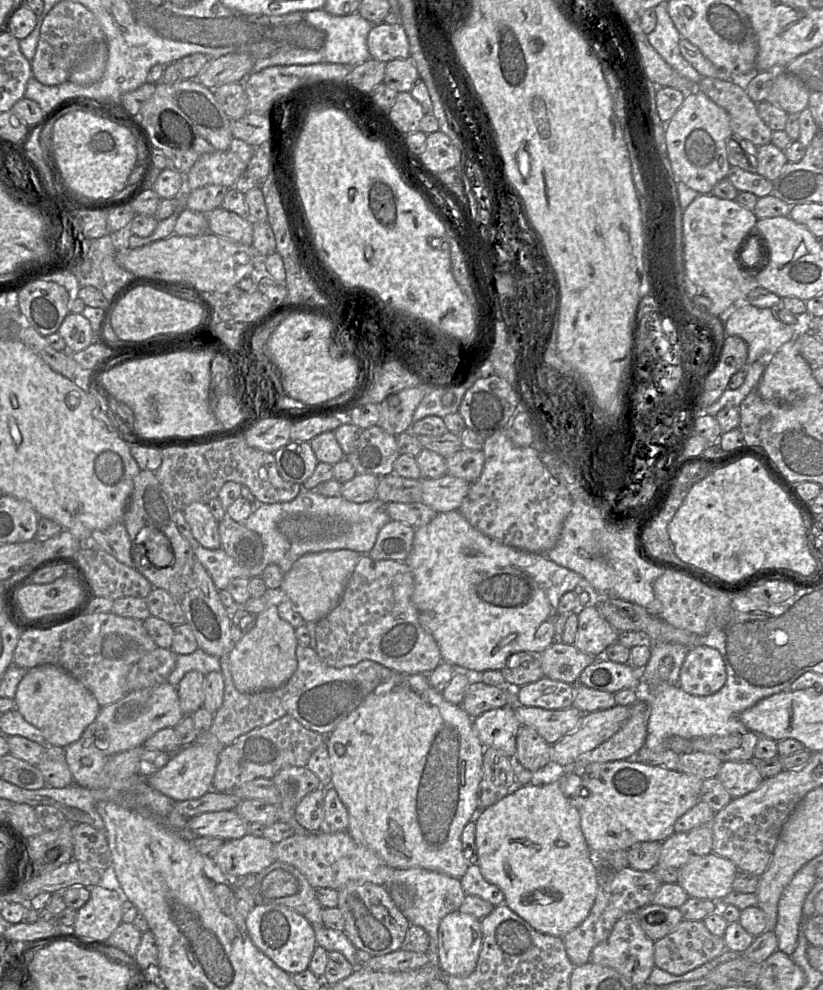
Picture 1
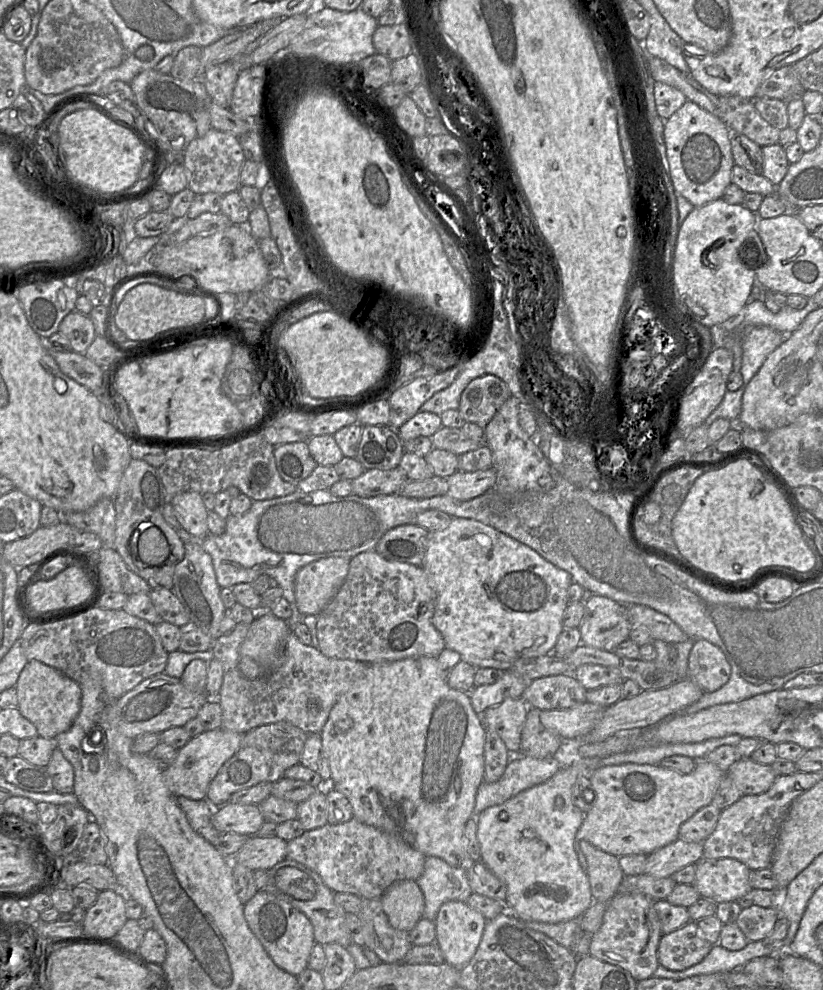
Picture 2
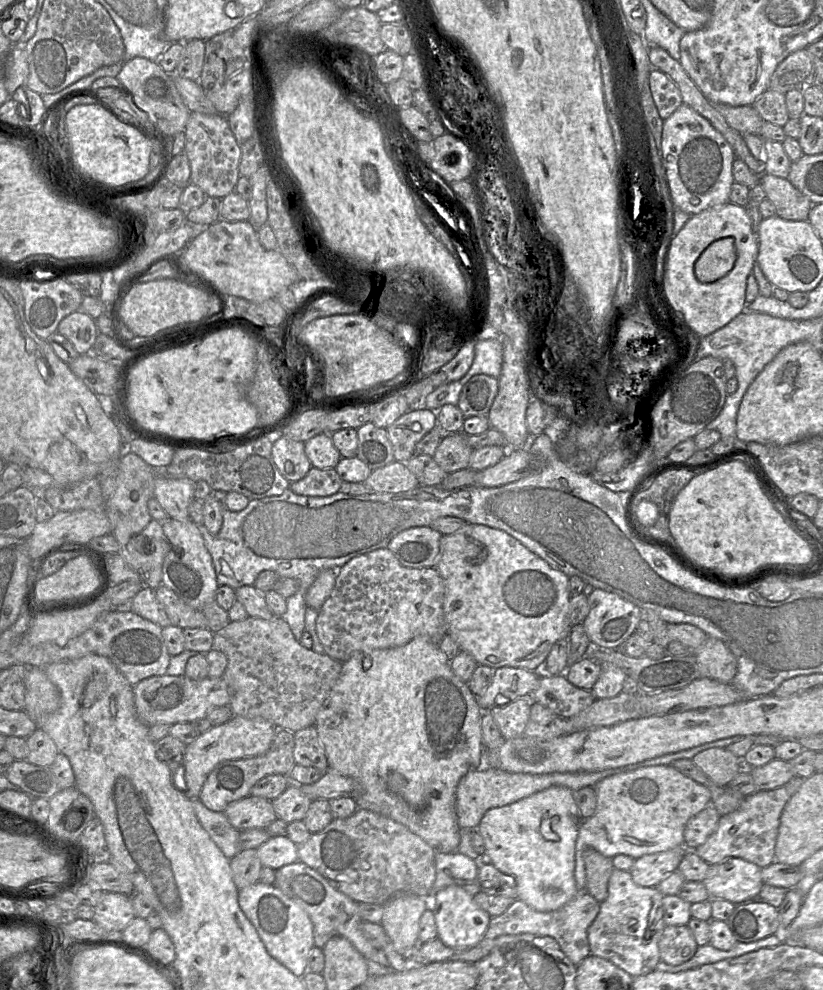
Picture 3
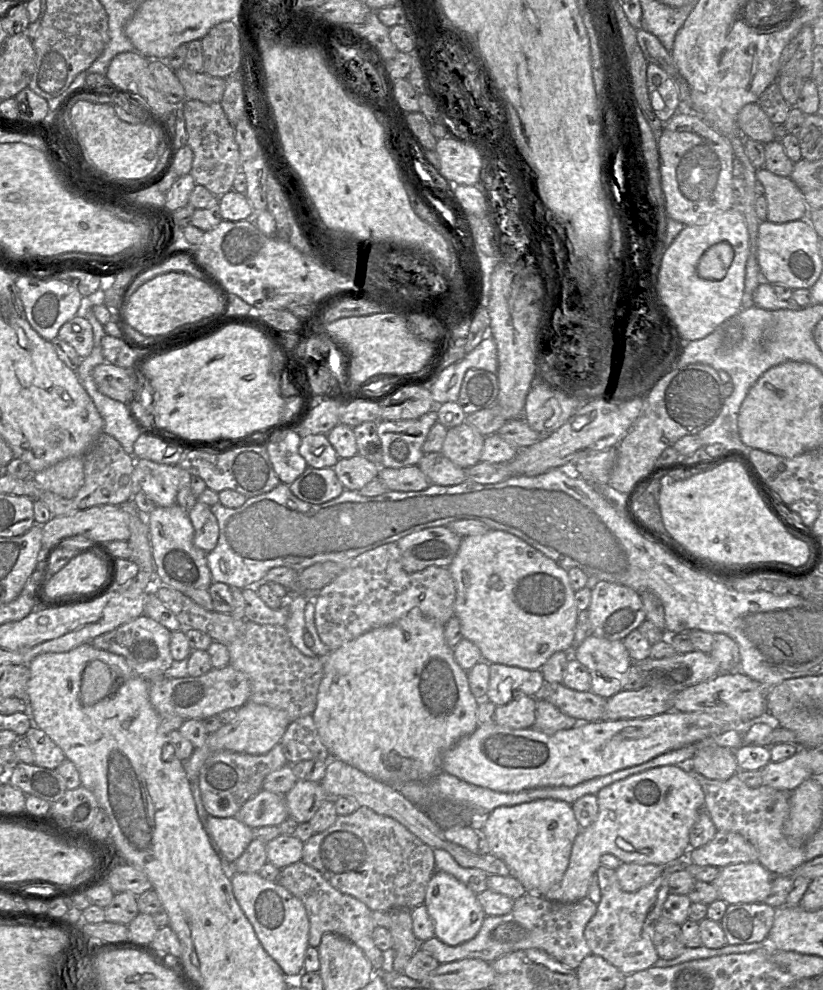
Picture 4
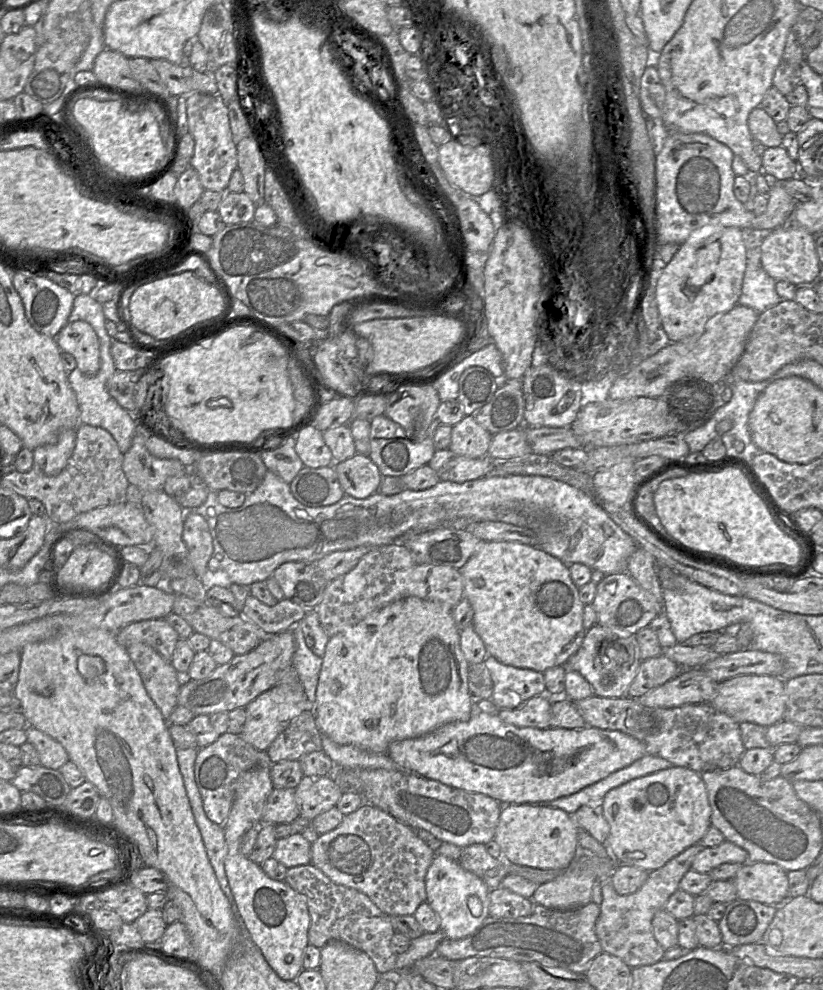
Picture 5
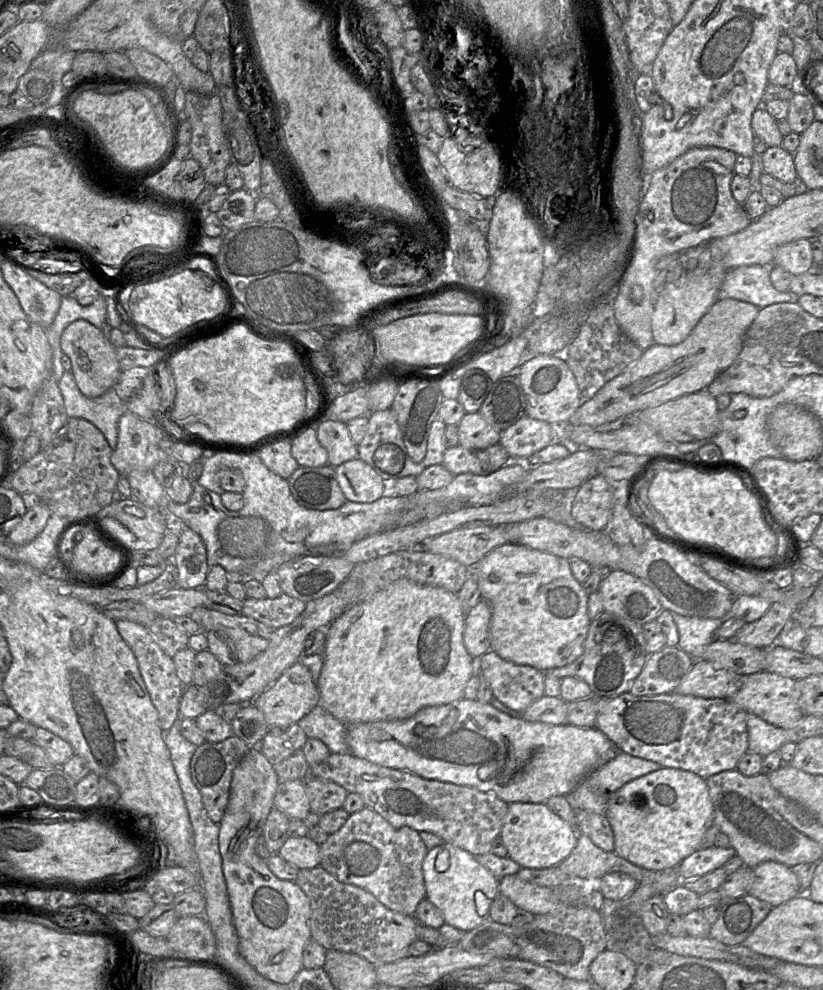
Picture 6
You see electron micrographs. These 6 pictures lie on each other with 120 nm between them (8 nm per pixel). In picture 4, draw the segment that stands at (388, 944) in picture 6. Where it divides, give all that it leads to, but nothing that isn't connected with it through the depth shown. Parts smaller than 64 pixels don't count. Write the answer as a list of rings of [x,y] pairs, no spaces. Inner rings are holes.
[[[302,861],[281,869],[278,883],[300,899],[305,906],[309,920],[309,946],[317,948],[325,933],[338,934],[362,950],[374,971],[382,970],[383,952],[372,939],[376,925],[372,918],[372,911],[364,903],[335,889],[319,871]]]

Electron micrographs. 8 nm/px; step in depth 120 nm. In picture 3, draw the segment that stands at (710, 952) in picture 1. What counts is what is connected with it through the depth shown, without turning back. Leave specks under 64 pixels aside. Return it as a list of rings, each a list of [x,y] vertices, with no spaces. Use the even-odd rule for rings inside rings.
[[[688,925],[665,926],[658,943],[660,960],[677,966],[691,959],[698,944]]]

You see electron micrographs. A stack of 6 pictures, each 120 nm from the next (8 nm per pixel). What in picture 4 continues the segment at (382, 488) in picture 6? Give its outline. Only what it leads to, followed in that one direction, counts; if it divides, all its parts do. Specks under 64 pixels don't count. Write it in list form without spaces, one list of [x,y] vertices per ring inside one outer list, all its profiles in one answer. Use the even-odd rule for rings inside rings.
[[[356,454],[351,458],[339,458],[333,469],[344,489],[359,491],[362,487],[378,476],[380,466],[378,464],[374,464],[359,454]]]

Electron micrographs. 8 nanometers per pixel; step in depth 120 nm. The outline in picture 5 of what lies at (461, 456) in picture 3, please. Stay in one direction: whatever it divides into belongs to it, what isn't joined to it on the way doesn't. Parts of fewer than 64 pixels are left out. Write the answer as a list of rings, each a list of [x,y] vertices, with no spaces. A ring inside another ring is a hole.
[[[465,415],[459,423],[452,427],[448,449],[466,458],[482,458],[487,455],[492,436],[477,423],[473,415]]]

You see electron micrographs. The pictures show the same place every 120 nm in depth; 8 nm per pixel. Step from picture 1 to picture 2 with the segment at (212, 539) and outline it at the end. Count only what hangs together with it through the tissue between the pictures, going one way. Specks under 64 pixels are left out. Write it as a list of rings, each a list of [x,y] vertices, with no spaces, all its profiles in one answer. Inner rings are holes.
[[[184,492],[174,496],[170,502],[180,526],[189,534],[205,539],[209,533],[207,509],[198,492]]]

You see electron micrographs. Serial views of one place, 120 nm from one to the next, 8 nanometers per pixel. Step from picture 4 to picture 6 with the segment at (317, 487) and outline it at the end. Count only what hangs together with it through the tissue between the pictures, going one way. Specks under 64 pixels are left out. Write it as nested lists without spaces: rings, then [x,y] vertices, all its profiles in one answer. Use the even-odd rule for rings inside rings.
[[[330,465],[299,466],[287,480],[293,498],[307,509],[338,509],[347,500]]]

